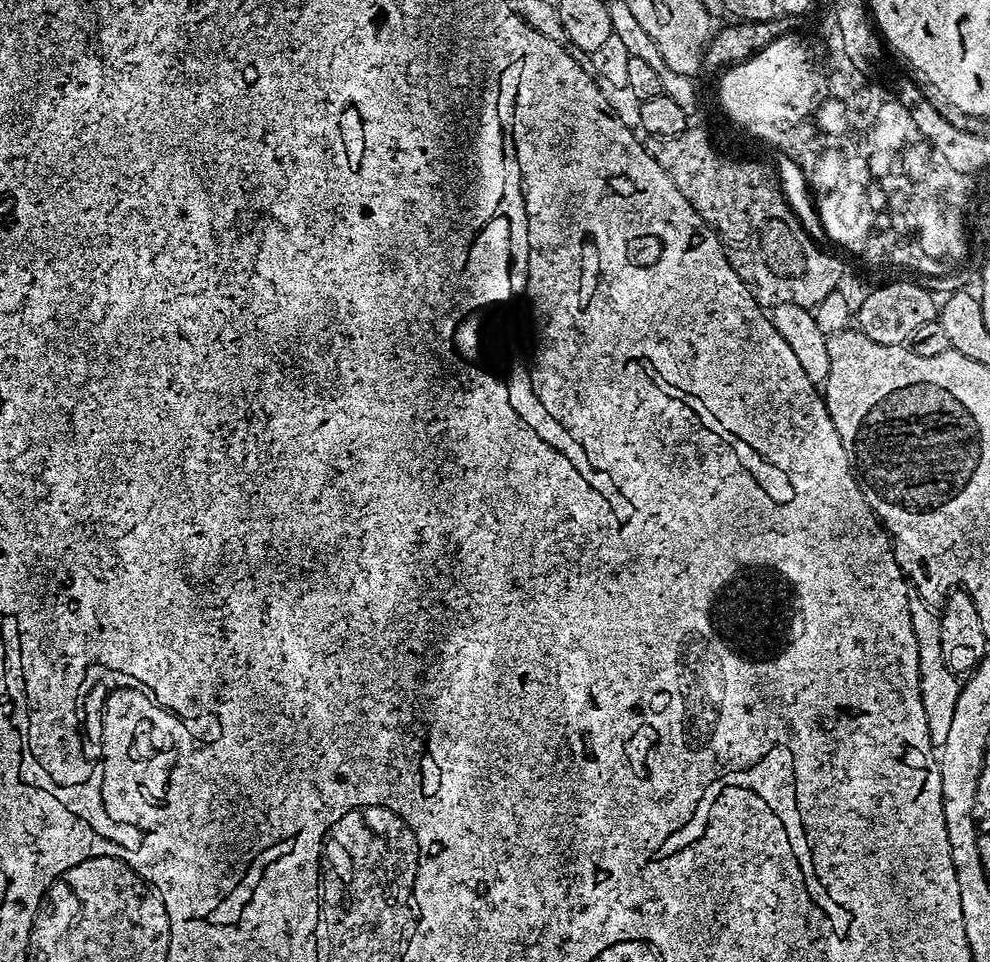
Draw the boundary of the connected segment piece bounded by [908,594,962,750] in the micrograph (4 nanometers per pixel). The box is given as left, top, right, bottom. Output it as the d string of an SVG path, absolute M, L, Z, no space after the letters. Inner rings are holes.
M915 594L909 595L908 605L910 606L910 626L914 626L914 638L918 642L922 710L926 710L926 726L930 730L930 742L933 749L939 750L944 747L946 737L950 734L950 725L954 719L954 706L958 704L958 694L962 684L957 673L950 671L946 666L946 661L942 659L940 618L934 611L933 605Z

